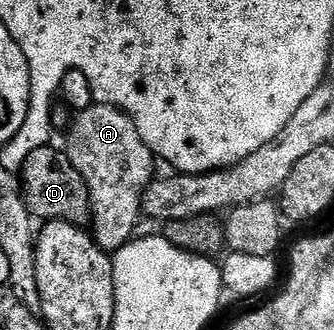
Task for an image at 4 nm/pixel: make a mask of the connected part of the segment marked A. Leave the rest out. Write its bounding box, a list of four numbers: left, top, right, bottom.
[63,103,157,253]

